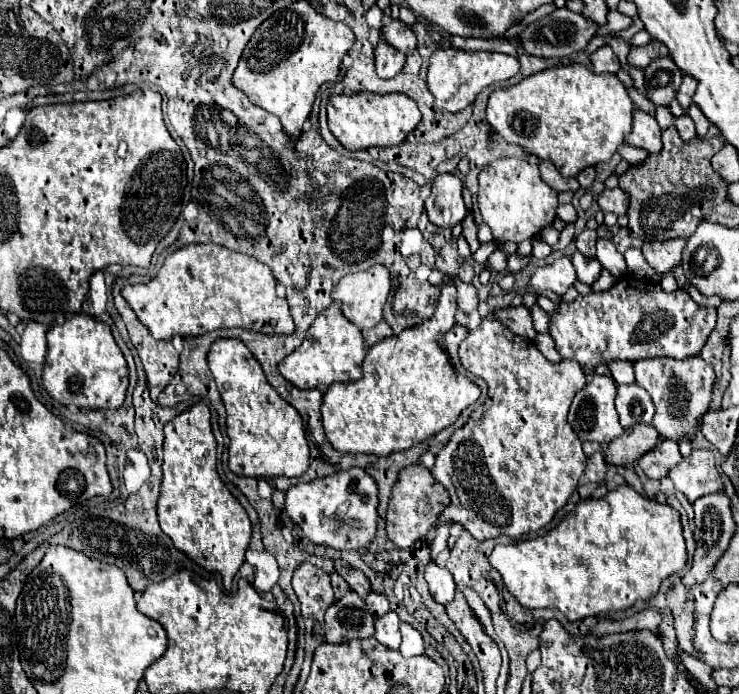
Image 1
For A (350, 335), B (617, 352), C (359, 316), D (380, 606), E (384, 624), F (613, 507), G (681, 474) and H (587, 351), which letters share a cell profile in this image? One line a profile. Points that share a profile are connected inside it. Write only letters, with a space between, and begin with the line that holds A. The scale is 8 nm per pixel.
A
B H
C
D
E
F
G

